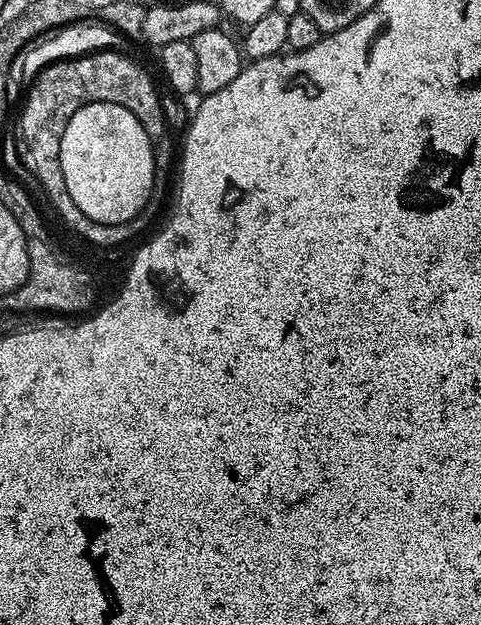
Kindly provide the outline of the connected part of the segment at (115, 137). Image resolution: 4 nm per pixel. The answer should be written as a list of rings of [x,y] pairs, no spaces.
[[[88,103],[83,105],[67,121],[67,129],[63,133],[63,141],[59,149],[59,162],[63,169],[63,181],[67,185],[67,193],[71,193],[71,201],[79,205],[79,209],[91,221],[100,223],[132,224],[133,218],[145,207],[149,194],[153,191],[153,143],[148,131],[139,125],[139,117],[118,103]]]

